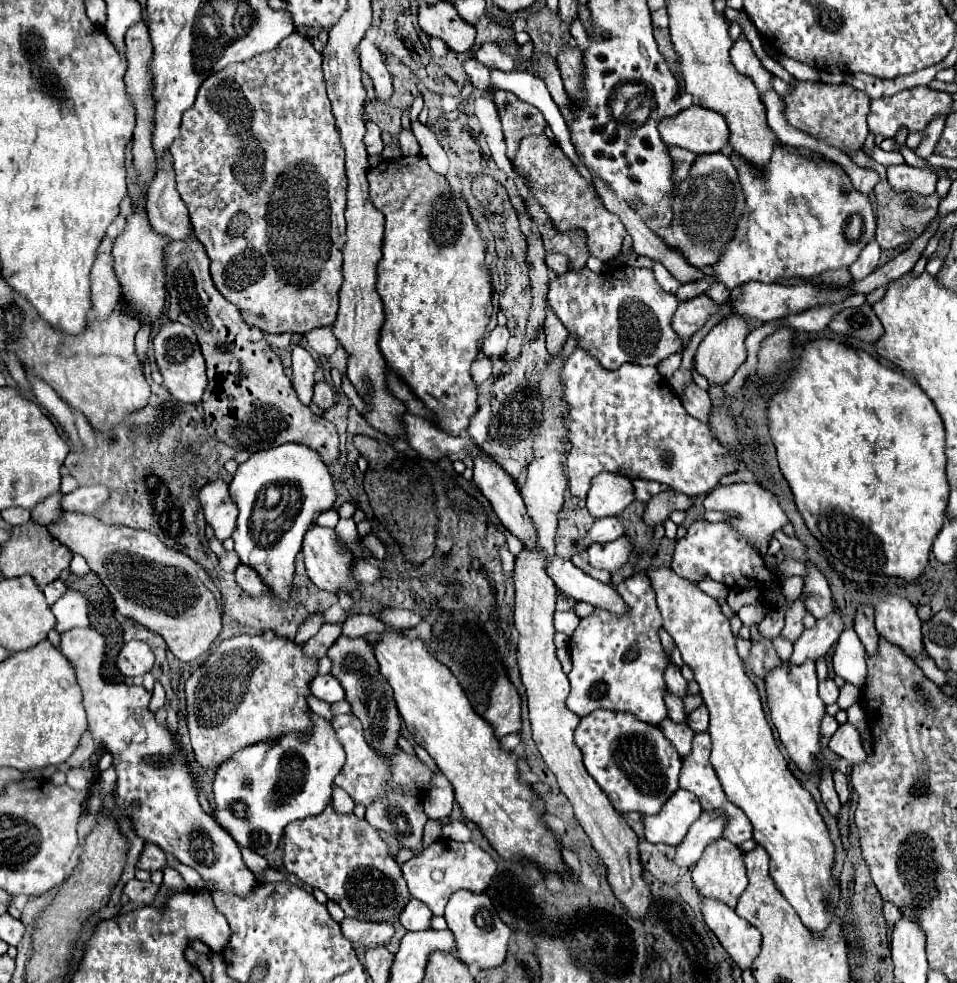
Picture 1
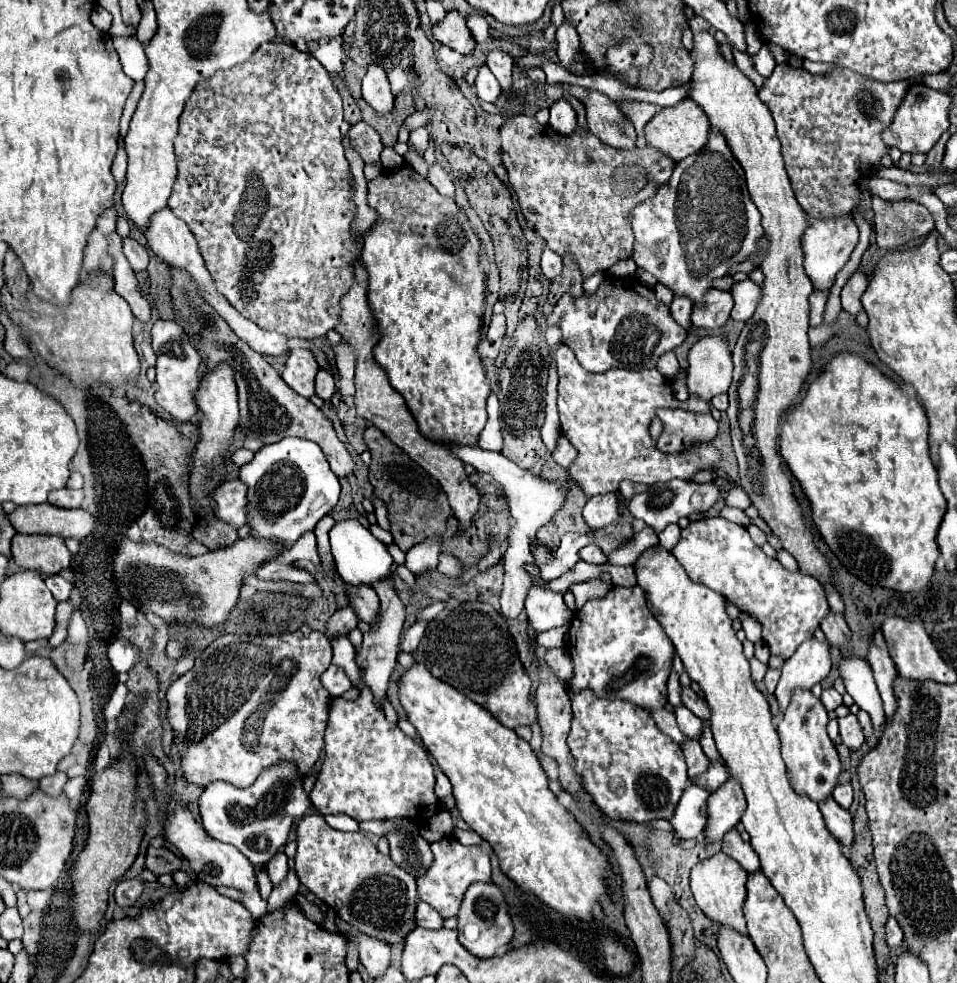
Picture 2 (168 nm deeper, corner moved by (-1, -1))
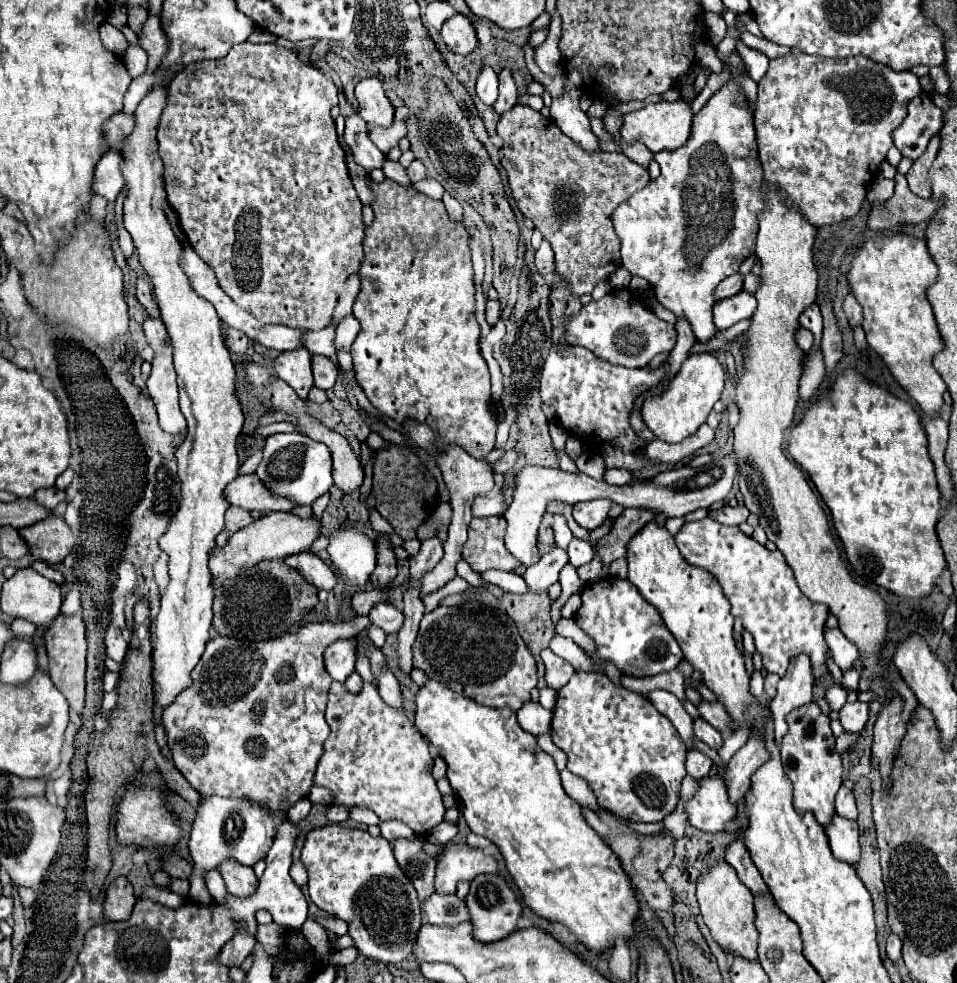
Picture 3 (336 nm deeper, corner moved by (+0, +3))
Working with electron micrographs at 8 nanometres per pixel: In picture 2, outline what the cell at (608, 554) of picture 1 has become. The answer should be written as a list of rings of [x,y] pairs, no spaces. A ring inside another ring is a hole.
[[[585,545],[581,551],[579,551],[579,559],[585,561],[585,563],[593,563],[593,565],[603,565],[607,561],[605,553],[597,547],[597,545]]]

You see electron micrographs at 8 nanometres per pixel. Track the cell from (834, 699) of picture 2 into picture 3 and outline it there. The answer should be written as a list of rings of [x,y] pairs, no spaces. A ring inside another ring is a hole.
[[[832,685],[826,689],[826,701],[832,711],[840,711],[842,705],[846,703],[846,689],[840,685]]]

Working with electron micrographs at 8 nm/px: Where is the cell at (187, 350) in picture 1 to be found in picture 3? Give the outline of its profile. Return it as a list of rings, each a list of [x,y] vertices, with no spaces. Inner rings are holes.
[[[146,319],[144,321],[144,333],[146,333],[146,341],[148,345],[154,349],[154,359],[152,359],[152,373],[146,381],[148,385],[148,393],[156,405],[158,411],[158,419],[160,419],[160,427],[168,433],[180,433],[186,429],[186,419],[178,407],[178,385],[176,385],[176,371],[172,365],[172,357],[174,357],[174,347],[172,341],[168,337],[168,331],[162,323],[162,319]]]

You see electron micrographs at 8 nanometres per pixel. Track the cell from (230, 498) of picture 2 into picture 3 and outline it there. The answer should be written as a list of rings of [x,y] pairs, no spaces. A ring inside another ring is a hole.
[[[238,475],[228,487],[226,487],[226,499],[230,505],[242,507],[246,511],[290,511],[292,503],[286,499],[272,499],[268,491],[264,491],[264,485],[256,475]]]

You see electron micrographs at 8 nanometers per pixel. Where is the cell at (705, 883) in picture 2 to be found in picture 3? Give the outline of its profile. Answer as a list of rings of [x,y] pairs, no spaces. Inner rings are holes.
[[[720,861],[712,865],[708,871],[702,871],[696,881],[696,897],[700,903],[700,911],[704,917],[704,923],[708,925],[712,937],[716,943],[728,951],[734,951],[746,959],[758,959],[756,947],[758,947],[758,931],[754,927],[754,895],[736,879],[736,871],[728,867],[728,863]]]

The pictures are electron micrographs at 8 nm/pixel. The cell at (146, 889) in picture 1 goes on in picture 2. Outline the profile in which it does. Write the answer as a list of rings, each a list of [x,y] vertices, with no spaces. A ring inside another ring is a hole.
[[[139,879],[121,881],[115,889],[115,901],[119,907],[131,907],[137,903],[141,893],[143,893],[143,883]]]

